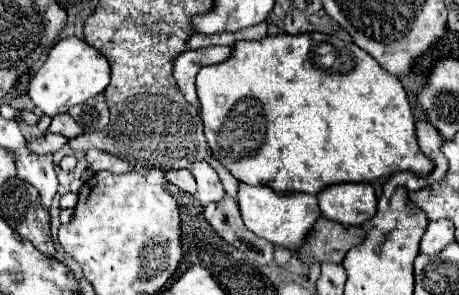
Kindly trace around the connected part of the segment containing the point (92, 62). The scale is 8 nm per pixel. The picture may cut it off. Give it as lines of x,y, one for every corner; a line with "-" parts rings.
69,36
69,38
59,40
49,50
45,64
35,72
35,76
29,84
29,98
43,114
53,118
57,114
67,112
71,106
81,104
97,94
105,92
105,88
111,82
109,74
111,74
109,62
105,60
105,56
99,50
95,50
93,46
89,46
85,40
81,40
77,36

